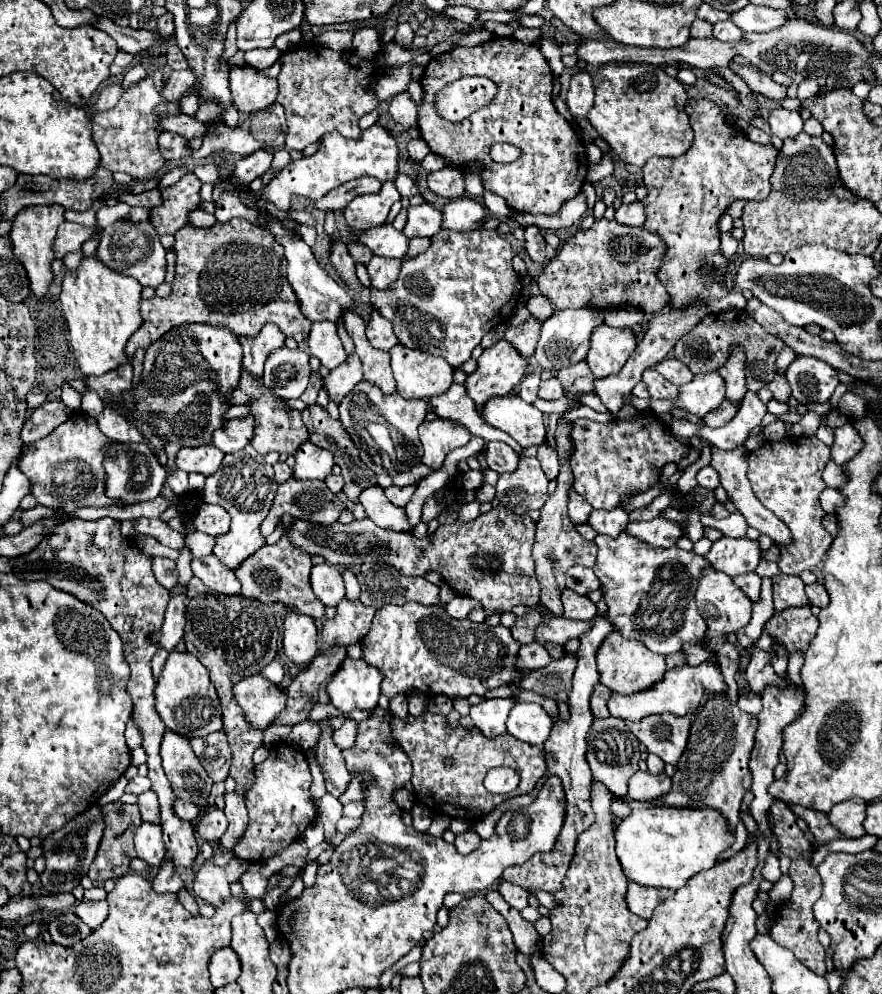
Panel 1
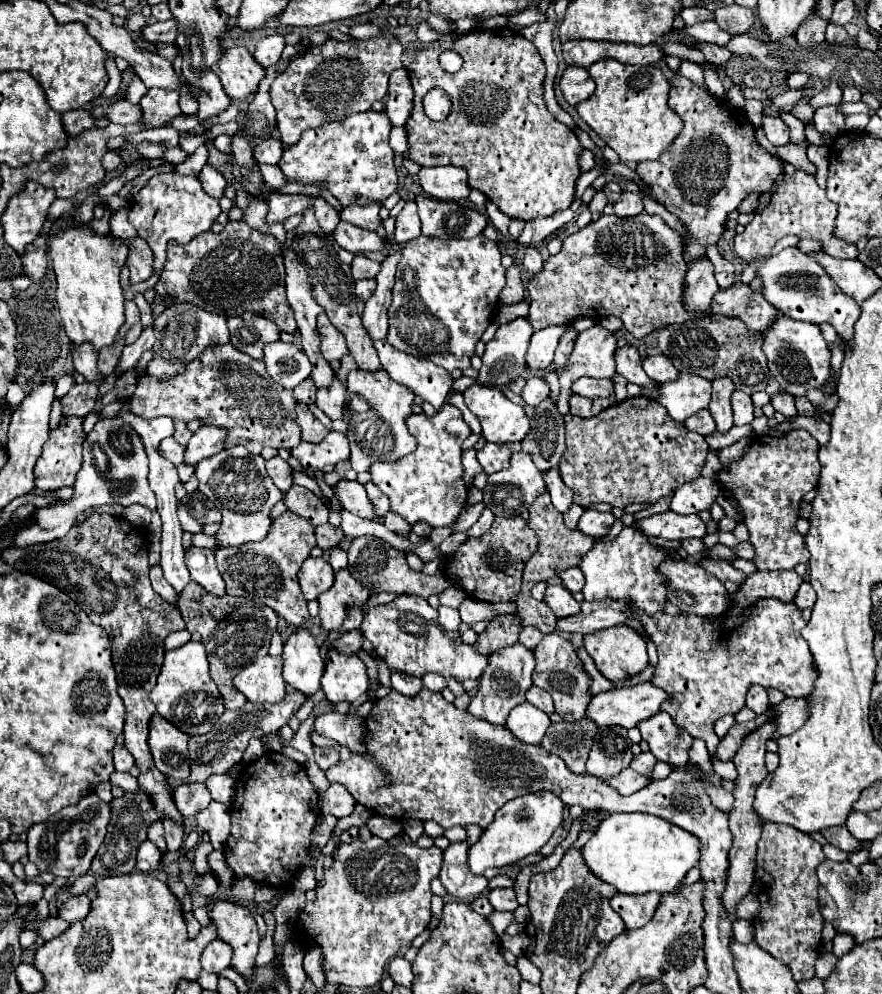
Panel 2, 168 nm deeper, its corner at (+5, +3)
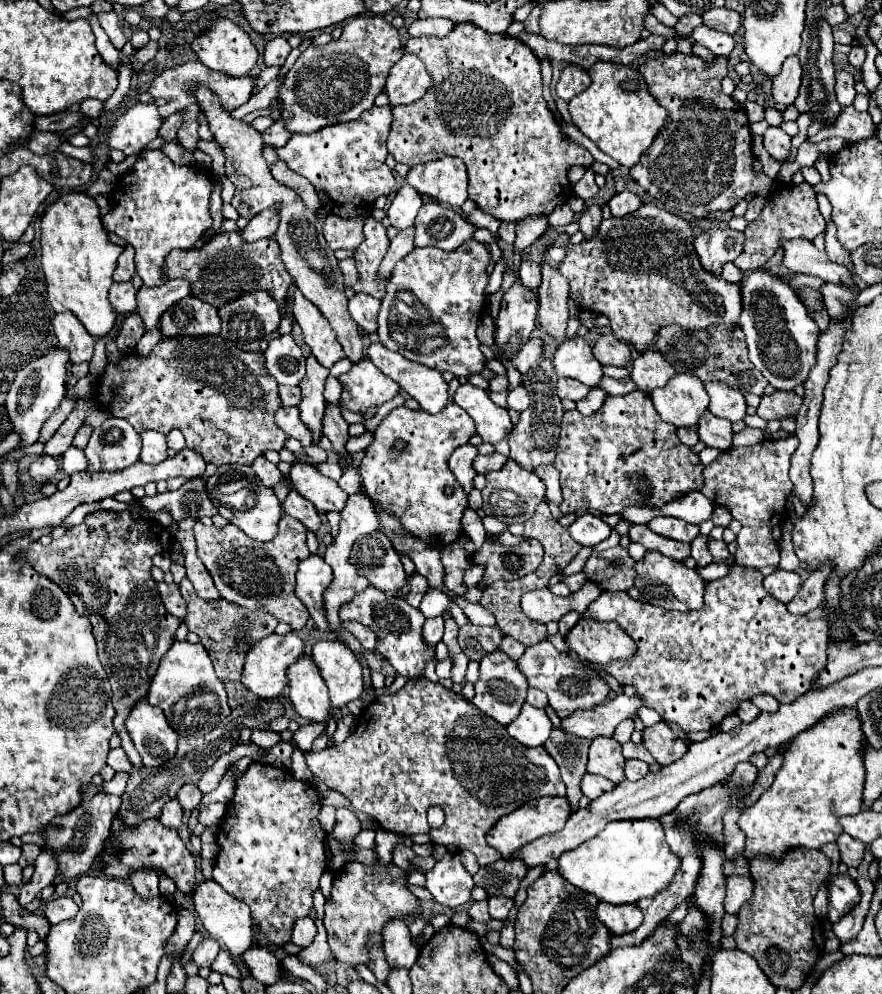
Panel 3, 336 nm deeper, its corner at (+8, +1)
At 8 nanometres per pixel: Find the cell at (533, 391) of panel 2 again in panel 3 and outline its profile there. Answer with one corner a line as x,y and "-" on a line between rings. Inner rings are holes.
522,384
516,386
514,390
510,390
508,408
516,410
516,412
524,412
528,408
528,402
530,402
530,398
528,398
528,392
526,392
526,388

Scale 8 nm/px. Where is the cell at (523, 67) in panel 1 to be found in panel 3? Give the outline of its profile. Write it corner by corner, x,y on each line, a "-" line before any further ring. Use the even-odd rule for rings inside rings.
464,22
456,24
444,38
410,38
404,52
416,54
426,64
432,86
420,100
392,108
394,122
388,136
388,152
396,162
418,166
444,156
460,158
468,170
468,198
474,200
482,212
498,220
518,222
534,214
546,216
556,206
568,202
572,196
572,184
566,178
568,168
574,164
588,168
594,158
588,150
562,136
554,114
542,98
540,60
526,44
504,34
488,34
476,28
476,24

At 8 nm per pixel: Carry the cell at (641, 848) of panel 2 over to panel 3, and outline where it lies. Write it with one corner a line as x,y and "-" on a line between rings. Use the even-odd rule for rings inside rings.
622,820
610,822
600,834
580,844
576,850
558,858
556,870
564,880
582,892
594,894
600,902
632,904
666,888
676,874
680,860
668,852
664,830
658,820

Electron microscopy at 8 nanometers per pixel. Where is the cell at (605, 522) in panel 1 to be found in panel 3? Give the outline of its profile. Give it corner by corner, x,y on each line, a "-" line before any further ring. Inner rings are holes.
584,514
576,518
568,530
570,530
570,536
582,546
596,546
602,540
606,540
612,532
612,528
606,522
602,522
598,516
592,516
592,514

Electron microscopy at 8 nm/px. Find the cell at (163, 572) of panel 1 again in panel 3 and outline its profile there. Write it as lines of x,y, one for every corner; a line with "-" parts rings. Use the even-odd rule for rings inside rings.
160,582
158,584
158,592
162,596
162,602
166,606
166,610
176,616
178,620
184,620
186,614
188,614
188,606
186,606
186,600
182,598
180,590
176,584
166,584
166,582

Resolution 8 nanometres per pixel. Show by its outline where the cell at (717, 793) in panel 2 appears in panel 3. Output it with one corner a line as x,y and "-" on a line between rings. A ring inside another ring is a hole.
632,742
622,744
622,754
624,754
624,758
640,758
640,760
646,760
649,765
652,765
652,756
642,744
632,744

